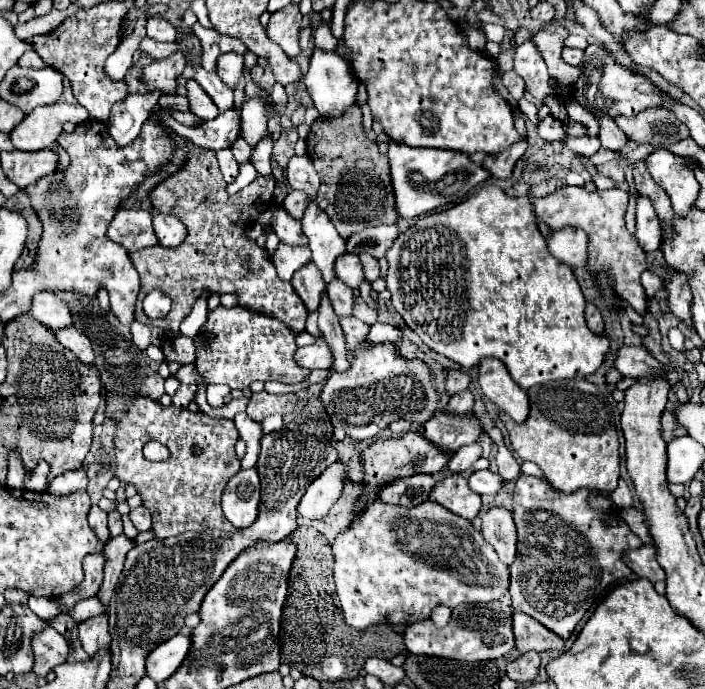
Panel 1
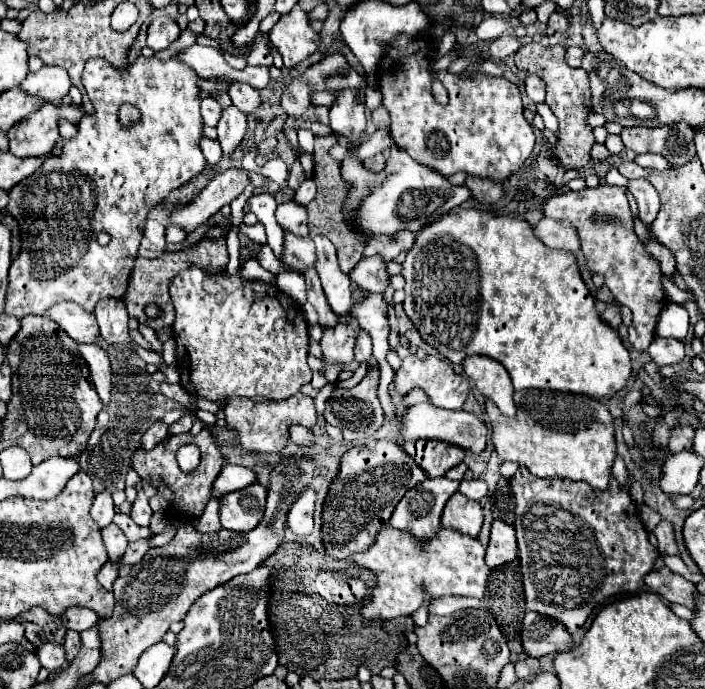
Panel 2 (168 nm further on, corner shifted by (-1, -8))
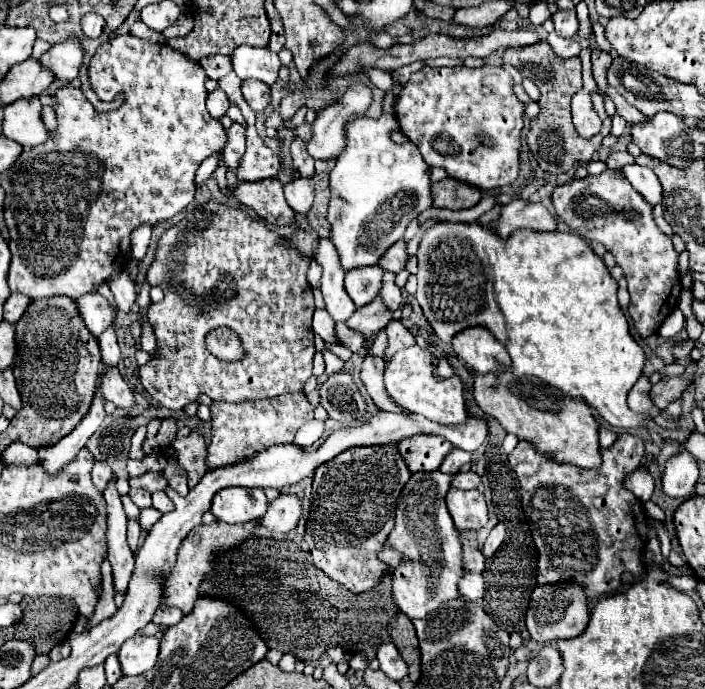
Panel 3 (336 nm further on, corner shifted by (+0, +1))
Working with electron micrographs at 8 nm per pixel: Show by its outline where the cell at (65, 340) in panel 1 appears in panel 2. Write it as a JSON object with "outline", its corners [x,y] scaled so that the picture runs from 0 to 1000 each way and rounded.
{"outline":[[[133,498],[130,501],[113,501],[111,507],[113,507],[116,518],[125,524],[128,547],[136,559],[142,582],[148,588],[153,588],[156,570],[159,570],[159,533],[156,533],[156,521],[153,521],[150,509]]]}

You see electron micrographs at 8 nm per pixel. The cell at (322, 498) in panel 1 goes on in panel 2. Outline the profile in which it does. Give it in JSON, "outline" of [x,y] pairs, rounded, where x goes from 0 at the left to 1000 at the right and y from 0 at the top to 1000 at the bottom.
{"outline":[[[434,710],[411,736],[406,747],[406,765],[417,776],[437,776],[443,774],[445,765],[445,727],[448,727],[448,713]]]}

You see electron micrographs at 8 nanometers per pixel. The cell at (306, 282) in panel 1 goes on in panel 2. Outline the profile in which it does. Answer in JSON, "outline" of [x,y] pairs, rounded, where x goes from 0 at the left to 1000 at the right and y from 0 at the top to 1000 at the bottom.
{"outline":[[[403,335],[403,361],[400,361],[400,379],[409,382],[420,393],[431,393],[434,388],[445,388],[448,364],[445,350],[440,344],[423,344],[411,335]]]}

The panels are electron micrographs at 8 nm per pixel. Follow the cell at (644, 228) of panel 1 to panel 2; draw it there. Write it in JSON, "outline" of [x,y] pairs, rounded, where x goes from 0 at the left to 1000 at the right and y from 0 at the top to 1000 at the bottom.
{"outline":[[[894,260],[891,263],[891,274],[894,274],[894,280],[899,283],[899,289],[905,295],[905,306],[908,306],[911,324],[922,327],[930,318],[933,306],[936,306],[933,277],[916,260]]]}

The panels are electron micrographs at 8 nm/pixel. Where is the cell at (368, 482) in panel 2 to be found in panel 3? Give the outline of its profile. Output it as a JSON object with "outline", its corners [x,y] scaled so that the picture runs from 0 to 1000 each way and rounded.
{"outline":[[[563,644],[532,650],[492,650],[492,656],[484,656],[464,673],[455,673],[447,682],[444,731],[433,769],[433,784],[438,790],[438,801],[444,807],[447,821],[458,827],[470,842],[481,845],[487,853],[504,862],[526,856],[538,845],[543,830],[552,827],[549,819],[535,813],[535,801],[543,795],[552,772],[557,769],[563,720],[580,694],[583,682],[577,679],[572,662],[566,662]]]}

